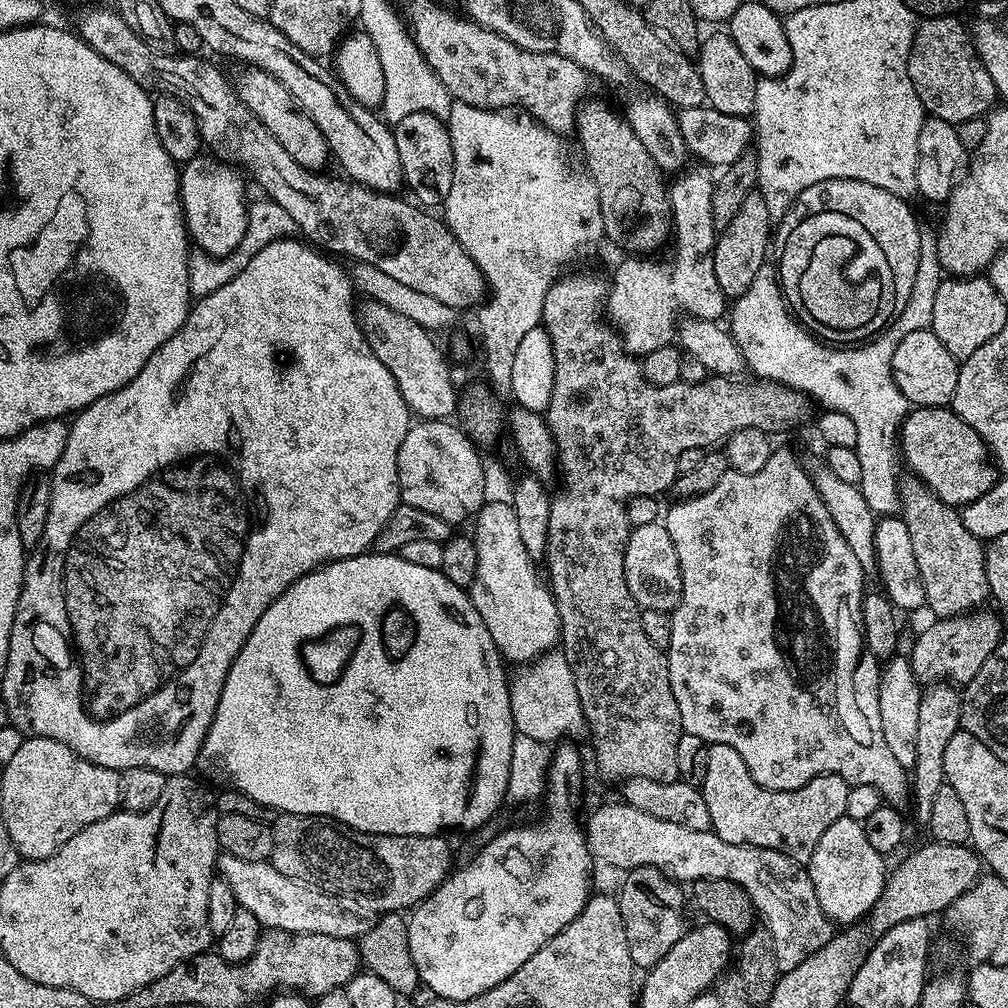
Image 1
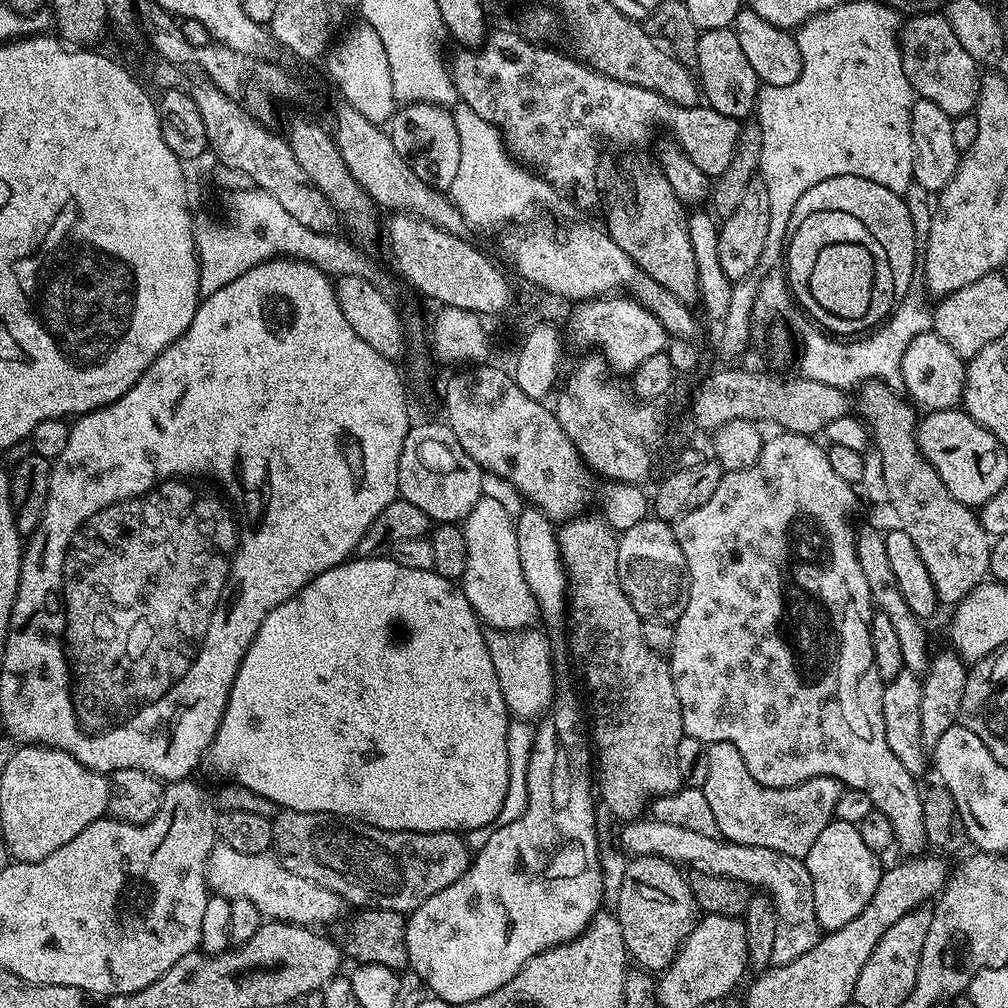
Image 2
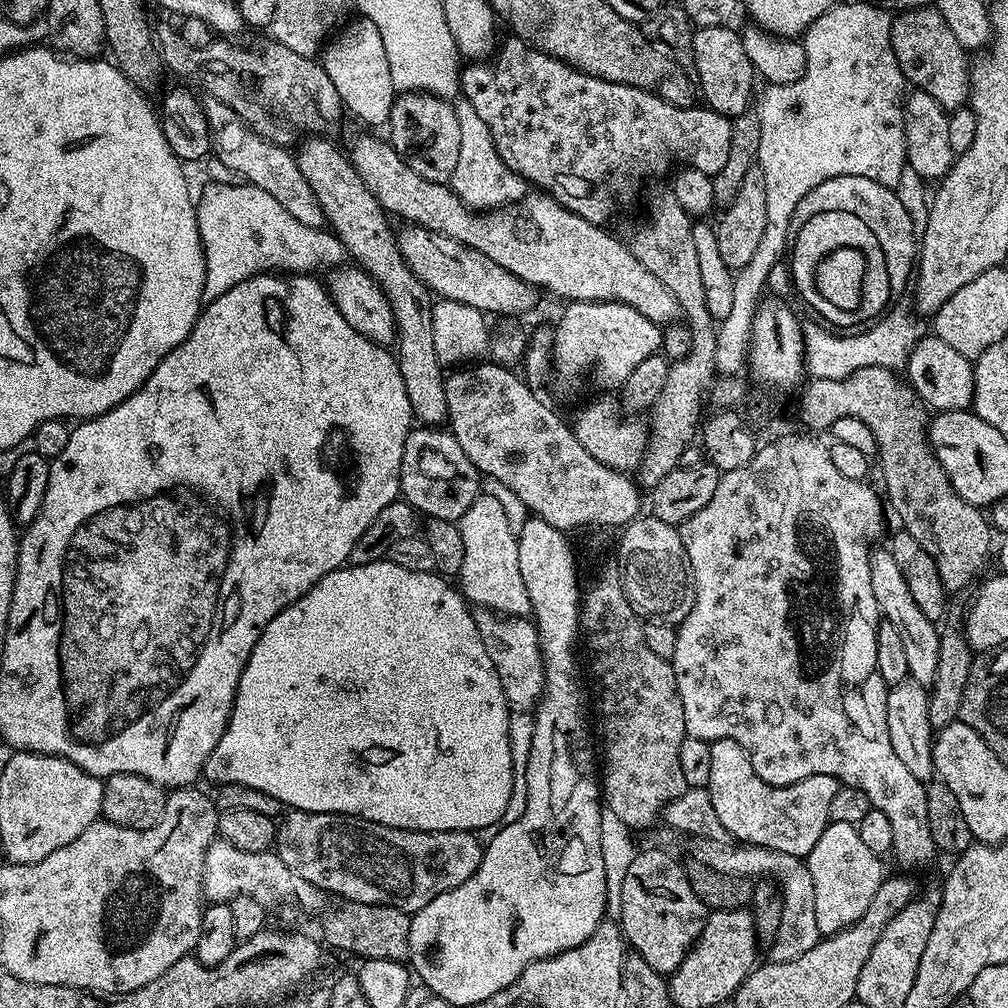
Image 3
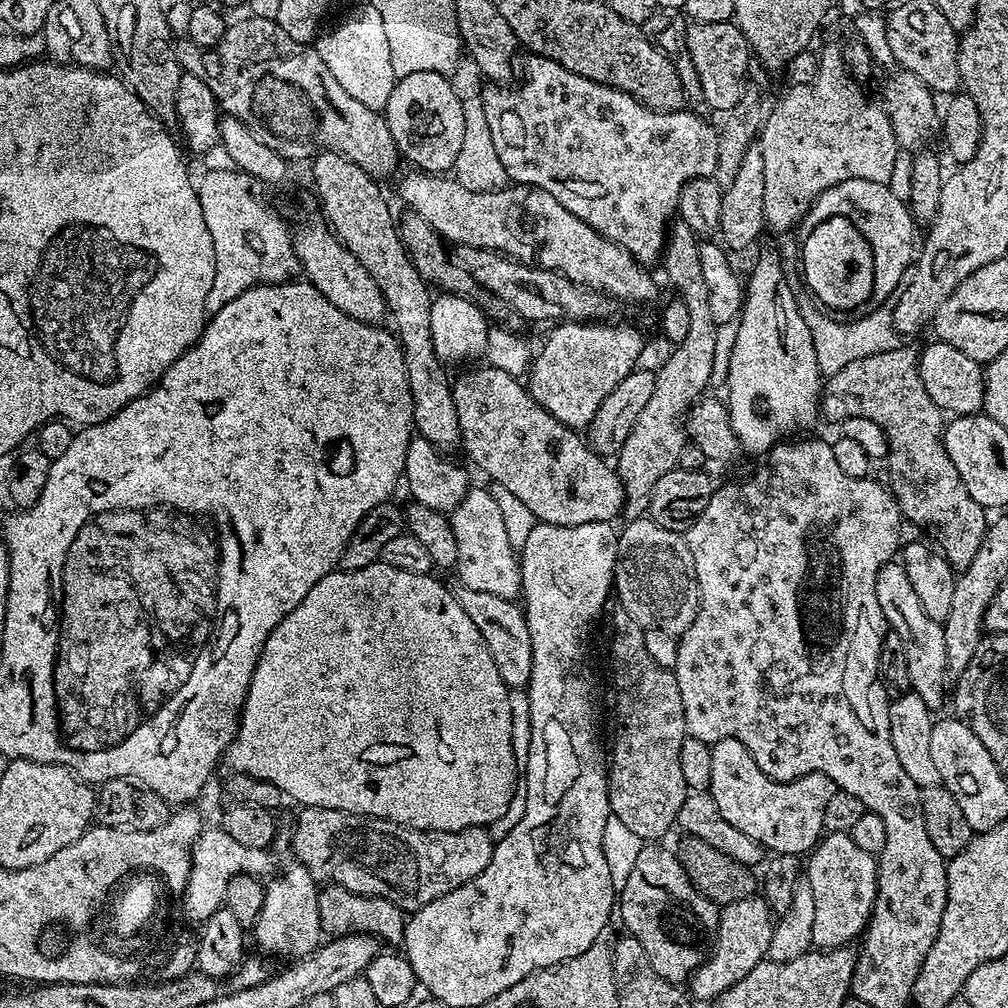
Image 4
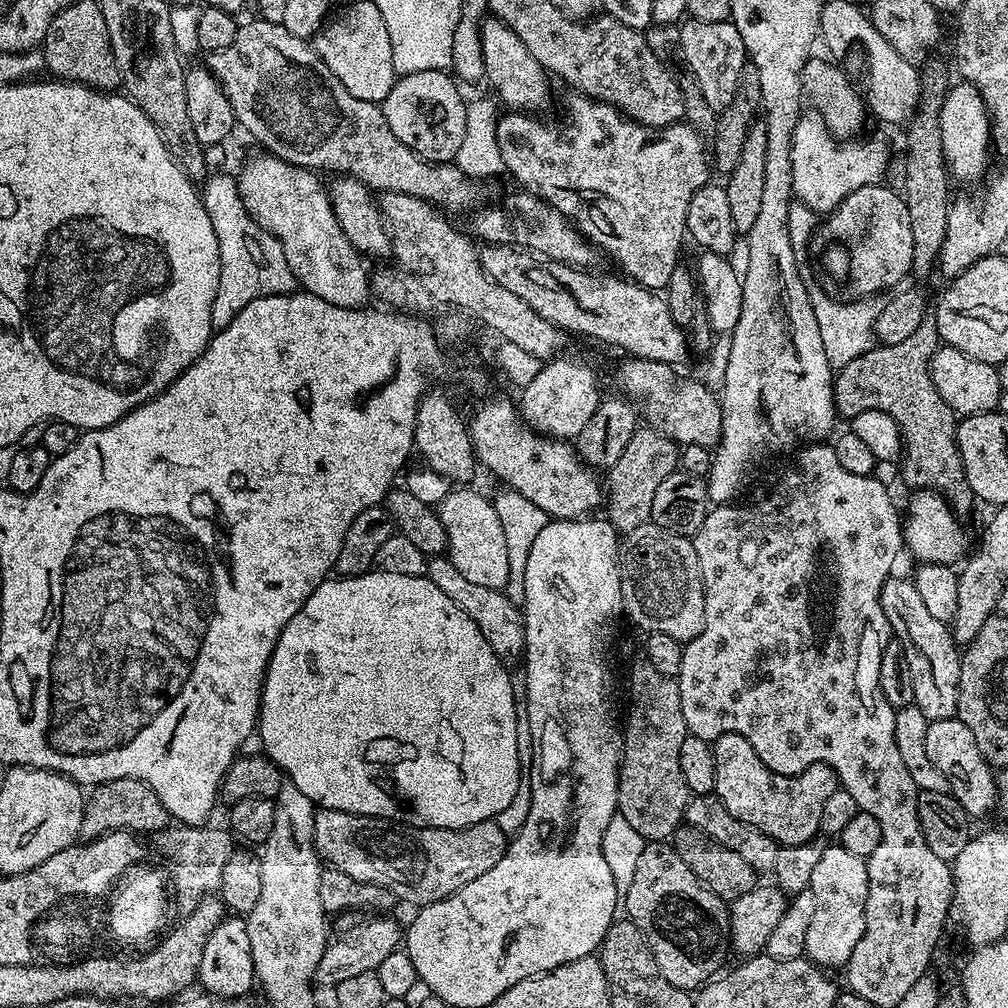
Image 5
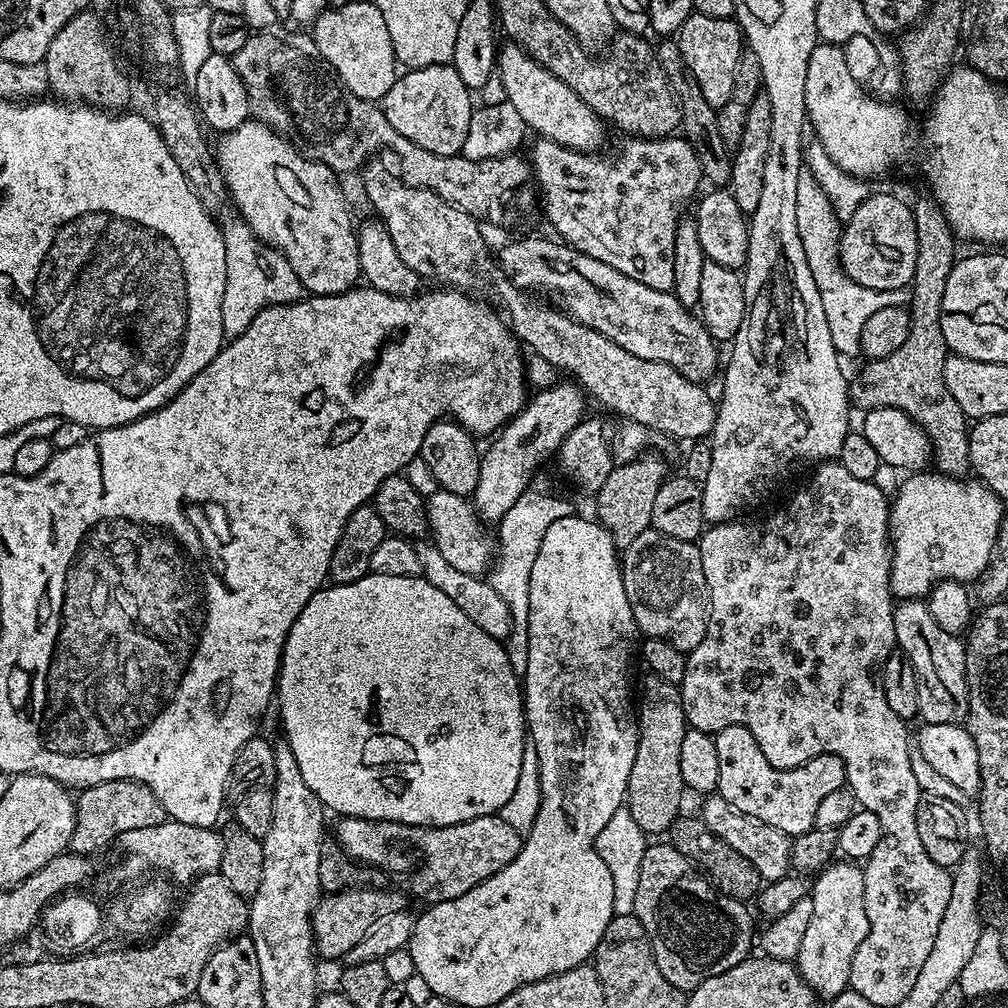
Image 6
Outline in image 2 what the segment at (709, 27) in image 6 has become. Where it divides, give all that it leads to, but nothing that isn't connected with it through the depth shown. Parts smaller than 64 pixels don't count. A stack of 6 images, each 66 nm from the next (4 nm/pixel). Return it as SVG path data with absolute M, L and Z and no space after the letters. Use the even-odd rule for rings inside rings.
M732 28L703 30L699 33L695 71L698 73L698 83L707 107L739 121L753 115L758 95L752 89L752 83L757 80L756 71L746 59L742 45L738 43L738 34Z

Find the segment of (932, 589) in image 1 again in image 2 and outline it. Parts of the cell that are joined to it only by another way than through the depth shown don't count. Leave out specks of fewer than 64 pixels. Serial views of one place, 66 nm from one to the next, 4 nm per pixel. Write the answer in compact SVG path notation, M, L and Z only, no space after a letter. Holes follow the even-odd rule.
M868 382L859 389L858 412L870 427L874 450L882 458L887 503L896 511L899 527L918 546L941 605L955 606L985 583L990 572L993 537L982 526L979 515L946 490L942 478L938 478L938 470L920 453L916 441L917 409L899 391L896 393L880 383L884 382Z

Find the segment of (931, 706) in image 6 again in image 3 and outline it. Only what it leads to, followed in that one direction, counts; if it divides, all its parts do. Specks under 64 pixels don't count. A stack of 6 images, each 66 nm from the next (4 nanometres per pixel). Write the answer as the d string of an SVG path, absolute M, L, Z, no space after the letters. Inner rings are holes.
M891 550L871 553L872 565L870 566L870 586L874 586L876 607L879 608L881 617L888 620L898 630L902 638L902 647L906 649L906 666L911 679L917 684L930 686L936 678L938 670L938 646L940 633L937 625L922 610L918 610L918 602L910 594L910 586L906 586L906 578L902 578L902 569L898 562L894 562Z

